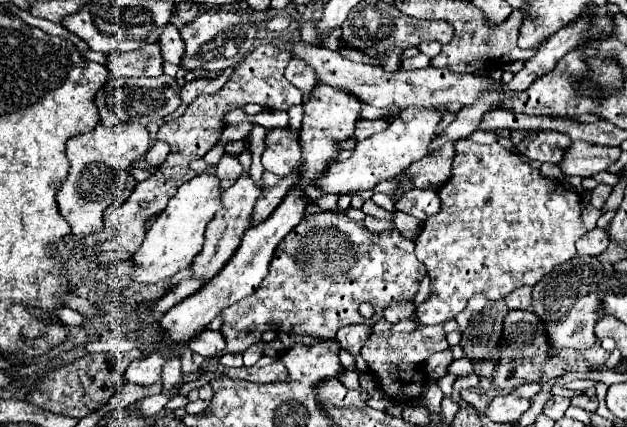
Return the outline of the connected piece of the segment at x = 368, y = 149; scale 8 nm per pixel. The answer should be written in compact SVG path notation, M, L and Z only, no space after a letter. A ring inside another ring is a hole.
M419 107L405 109L397 119L391 121L389 129L365 141L359 141L349 159L329 163L325 175L317 179L313 185L319 187L323 193L333 193L333 195L349 195L349 193L373 189L377 183L403 173L411 163L423 159L429 153L429 143L433 139L439 121L441 121L441 113L435 109L419 109Z

